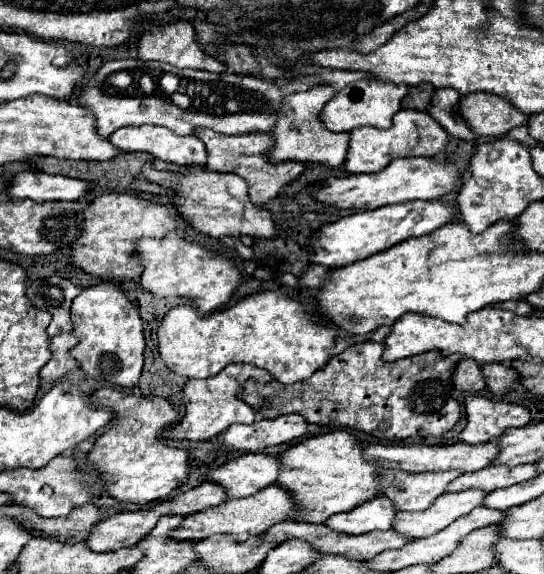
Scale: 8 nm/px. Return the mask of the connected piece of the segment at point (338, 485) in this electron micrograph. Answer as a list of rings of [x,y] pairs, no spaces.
[[[332,431],[316,437],[308,437],[296,445],[292,445],[288,451],[280,455],[280,485],[284,485],[290,493],[292,499],[296,501],[296,521],[306,521],[306,523],[326,523],[326,519],[334,513],[346,513],[358,507],[360,503],[366,503],[374,497],[380,497],[380,469],[378,465],[370,463],[364,459],[364,449],[360,441],[348,433],[348,431]]]

